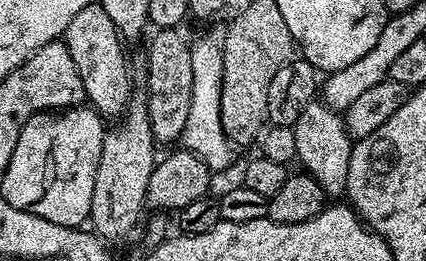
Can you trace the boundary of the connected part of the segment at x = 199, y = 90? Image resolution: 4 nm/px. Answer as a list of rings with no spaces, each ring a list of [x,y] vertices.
[[[217,40],[198,41],[192,45],[192,107],[188,111],[188,123],[184,127],[180,141],[185,148],[202,157],[212,171],[222,169],[230,161],[232,143],[226,137],[220,115],[220,95],[222,94],[222,46]]]

